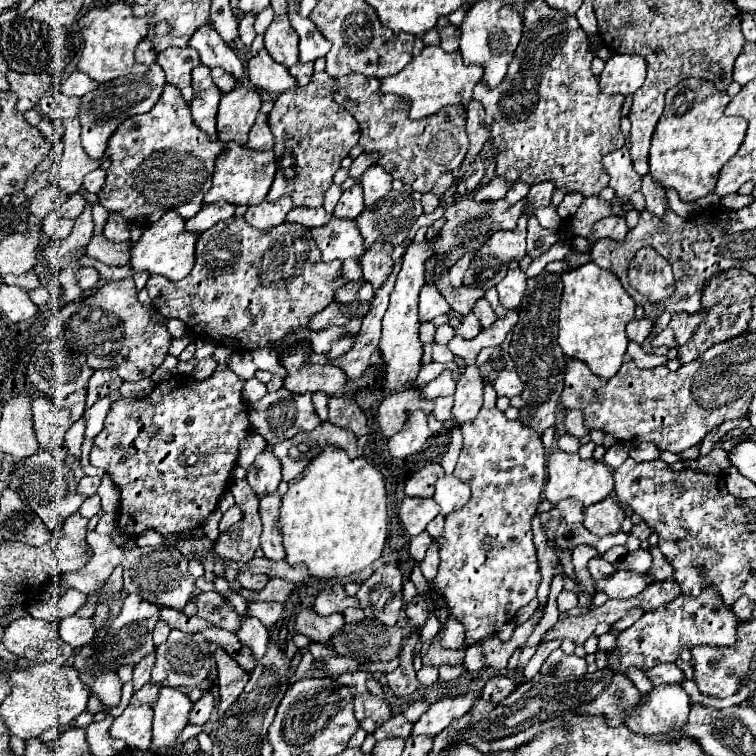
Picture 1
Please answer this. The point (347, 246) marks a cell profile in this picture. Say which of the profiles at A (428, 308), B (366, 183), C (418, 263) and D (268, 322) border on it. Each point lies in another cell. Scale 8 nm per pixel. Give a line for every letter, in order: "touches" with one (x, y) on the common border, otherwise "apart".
A: apart
B: apart
C: apart
D: touches (320, 250)

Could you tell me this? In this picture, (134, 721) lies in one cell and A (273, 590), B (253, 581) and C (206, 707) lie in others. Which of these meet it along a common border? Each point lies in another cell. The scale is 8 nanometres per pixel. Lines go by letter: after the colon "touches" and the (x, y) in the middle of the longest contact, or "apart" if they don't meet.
A: apart
B: apart
C: apart

